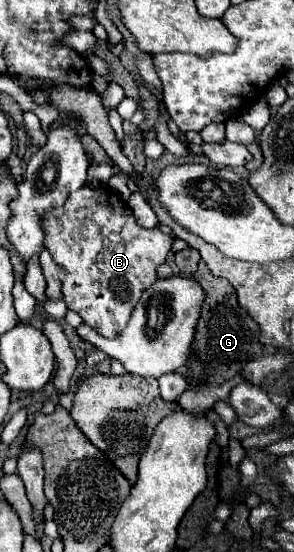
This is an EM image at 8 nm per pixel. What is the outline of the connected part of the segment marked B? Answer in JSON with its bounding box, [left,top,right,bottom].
[44,188,174,336]

